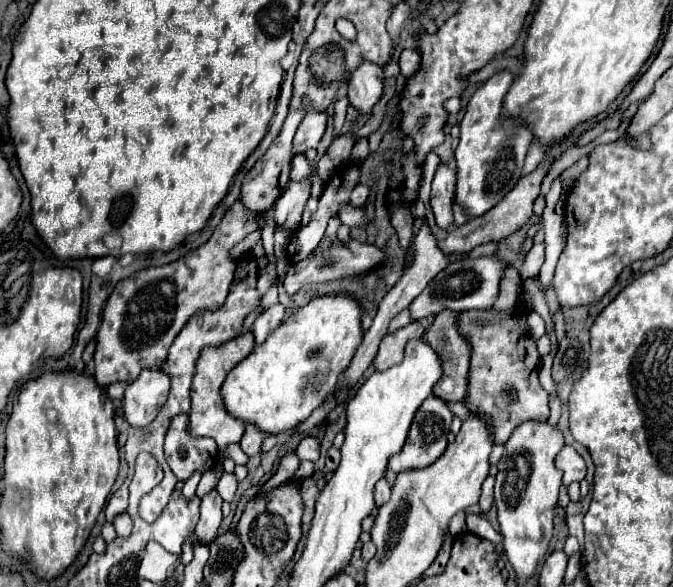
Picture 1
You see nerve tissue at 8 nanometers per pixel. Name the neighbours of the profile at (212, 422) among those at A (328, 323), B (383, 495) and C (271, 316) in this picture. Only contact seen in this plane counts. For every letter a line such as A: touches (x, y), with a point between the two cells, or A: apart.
A: touches (222, 384)
B: apart
C: touches (253, 336)

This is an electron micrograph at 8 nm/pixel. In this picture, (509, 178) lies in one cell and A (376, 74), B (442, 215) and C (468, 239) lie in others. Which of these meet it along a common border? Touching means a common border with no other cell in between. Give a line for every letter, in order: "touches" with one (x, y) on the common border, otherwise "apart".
A: apart
B: touches (455, 183)
C: touches (498, 202)

